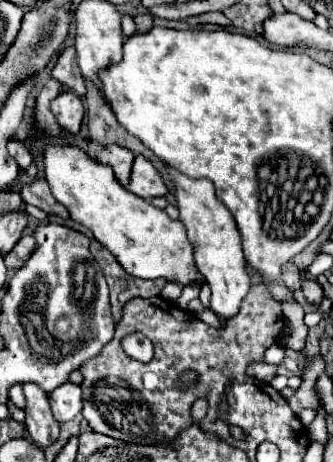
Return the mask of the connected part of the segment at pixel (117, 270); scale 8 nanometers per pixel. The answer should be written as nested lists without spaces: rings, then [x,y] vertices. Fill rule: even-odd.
[[[95,239],[91,241],[91,253],[107,277],[107,283],[111,289],[111,309],[113,309],[115,323],[119,321],[121,309],[129,299],[157,297],[161,293],[161,289],[165,287],[165,283],[169,283],[165,279],[139,279],[139,277],[129,275],[127,271],[123,271],[123,267],[117,263],[117,259]]]

